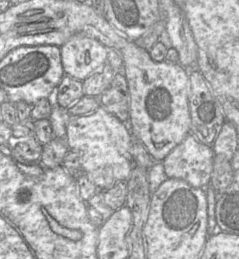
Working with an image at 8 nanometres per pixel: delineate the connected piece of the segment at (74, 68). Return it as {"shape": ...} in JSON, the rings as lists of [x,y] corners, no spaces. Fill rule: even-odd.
{"shape":[[[84,34],[72,36],[60,48],[64,73],[80,81],[107,62],[107,47]]]}

